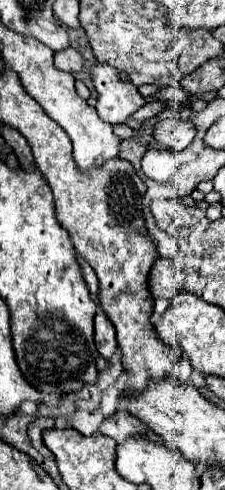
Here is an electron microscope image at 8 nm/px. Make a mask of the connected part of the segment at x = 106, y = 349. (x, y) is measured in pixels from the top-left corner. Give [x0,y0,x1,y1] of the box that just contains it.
[94,311,118,359]

